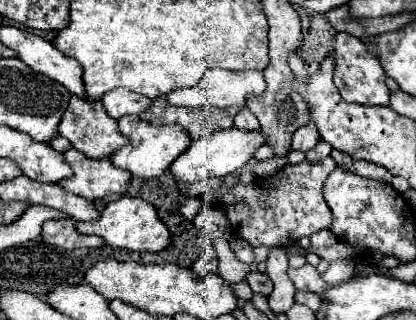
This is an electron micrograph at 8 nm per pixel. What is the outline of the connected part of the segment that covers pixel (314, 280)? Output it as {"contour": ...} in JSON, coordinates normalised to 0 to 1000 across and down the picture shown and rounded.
{"contour":[[[726,828],[716,841],[692,834],[692,866],[702,872],[702,884],[712,891],[716,909],[750,909],[750,916],[774,916],[784,884],[769,872],[764,847],[755,828]]]}

